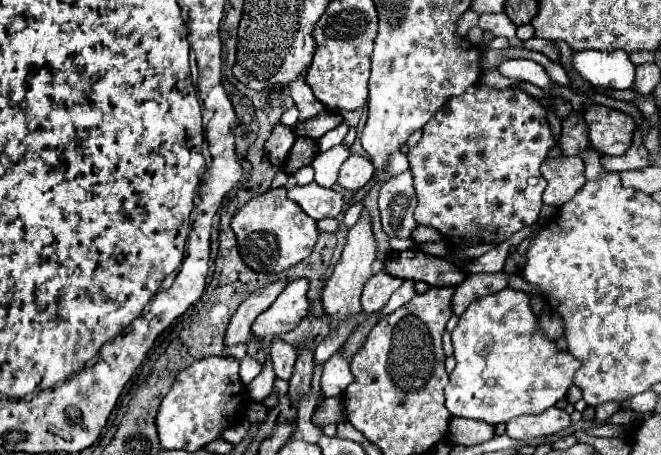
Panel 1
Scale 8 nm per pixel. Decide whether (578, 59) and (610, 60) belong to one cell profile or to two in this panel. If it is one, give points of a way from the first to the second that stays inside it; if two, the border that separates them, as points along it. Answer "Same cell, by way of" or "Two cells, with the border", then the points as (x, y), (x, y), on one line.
Same cell, by way of (594, 68)

